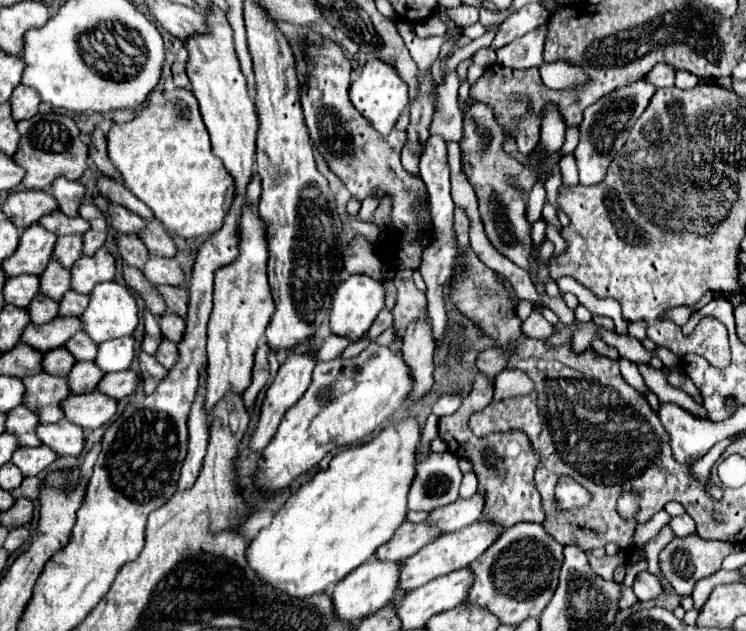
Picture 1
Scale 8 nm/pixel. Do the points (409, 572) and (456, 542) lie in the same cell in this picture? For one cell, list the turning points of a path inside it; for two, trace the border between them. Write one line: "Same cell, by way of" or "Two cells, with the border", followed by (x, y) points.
Same cell, by way of (447, 544)

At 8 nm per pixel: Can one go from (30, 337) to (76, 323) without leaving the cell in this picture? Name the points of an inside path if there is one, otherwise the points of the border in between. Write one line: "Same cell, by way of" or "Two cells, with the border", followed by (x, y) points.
Same cell, by way of (52, 341)

